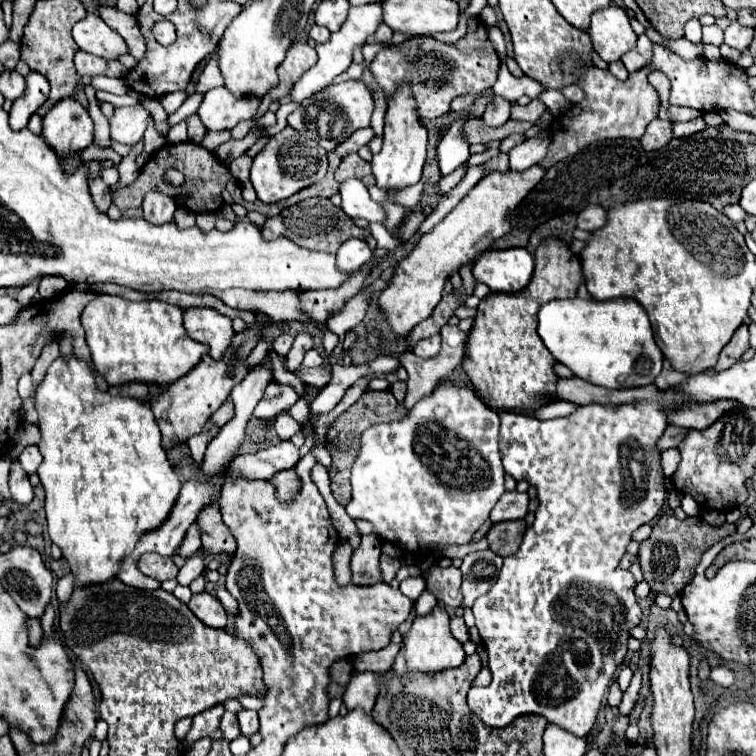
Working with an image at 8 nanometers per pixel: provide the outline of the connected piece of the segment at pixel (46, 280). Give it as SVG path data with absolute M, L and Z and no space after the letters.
M47 276L40 280L38 291L43 299L52 299L68 286L69 283L61 276Z

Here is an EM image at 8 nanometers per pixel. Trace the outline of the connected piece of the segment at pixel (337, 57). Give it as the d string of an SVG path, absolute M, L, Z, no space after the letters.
M381 3L377 5L361 5L361 7L351 7L349 9L349 17L345 19L345 25L341 25L341 29L337 33L331 33L329 41L321 43L321 45L315 45L315 51L319 55L319 61L315 67L311 67L297 83L295 87L291 89L291 99L301 103L303 99L311 97L313 93L325 89L337 75L341 75L349 65L351 65L351 55L353 55L353 49L357 45L363 45L367 41L369 35L373 35L377 31L377 27L381 25L383 17L381 17Z

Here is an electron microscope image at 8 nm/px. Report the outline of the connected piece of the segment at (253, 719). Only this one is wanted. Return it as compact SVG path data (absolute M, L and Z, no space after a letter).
M241 711L239 715L239 725L241 725L241 733L245 737L251 737L259 731L259 719L257 719L257 711Z

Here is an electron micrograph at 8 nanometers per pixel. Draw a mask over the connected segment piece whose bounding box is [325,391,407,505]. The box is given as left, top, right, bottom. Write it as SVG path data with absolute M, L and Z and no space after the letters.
M371 391L371 393L365 393L355 405L351 405L345 413L341 413L333 425L329 427L327 431L327 441L335 441L337 443L337 451L333 453L333 463L329 465L329 477L331 477L331 493L333 497L337 499L339 505L347 505L349 503L349 475L351 475L351 461L357 457L357 451L359 451L359 435L361 431L365 431L367 427L371 425L377 425L377 423L385 423L385 421L397 421L397 419L403 419L407 409L393 397L391 391L387 391L383 397L379 397L379 391Z

